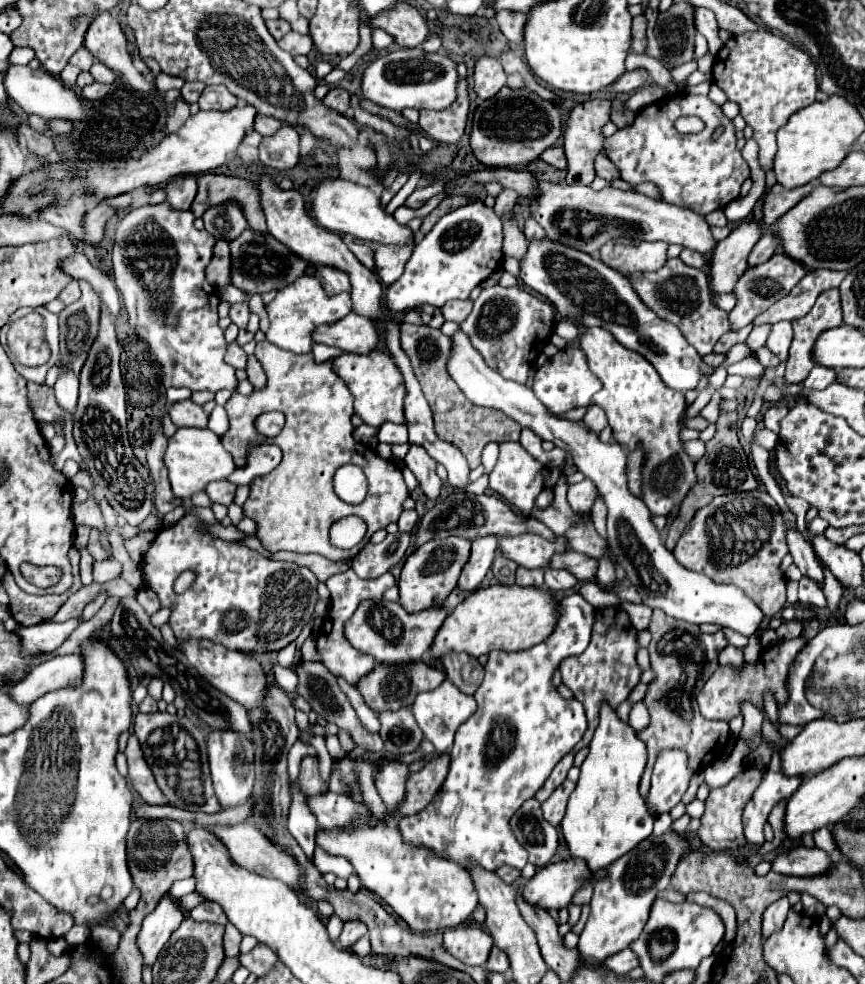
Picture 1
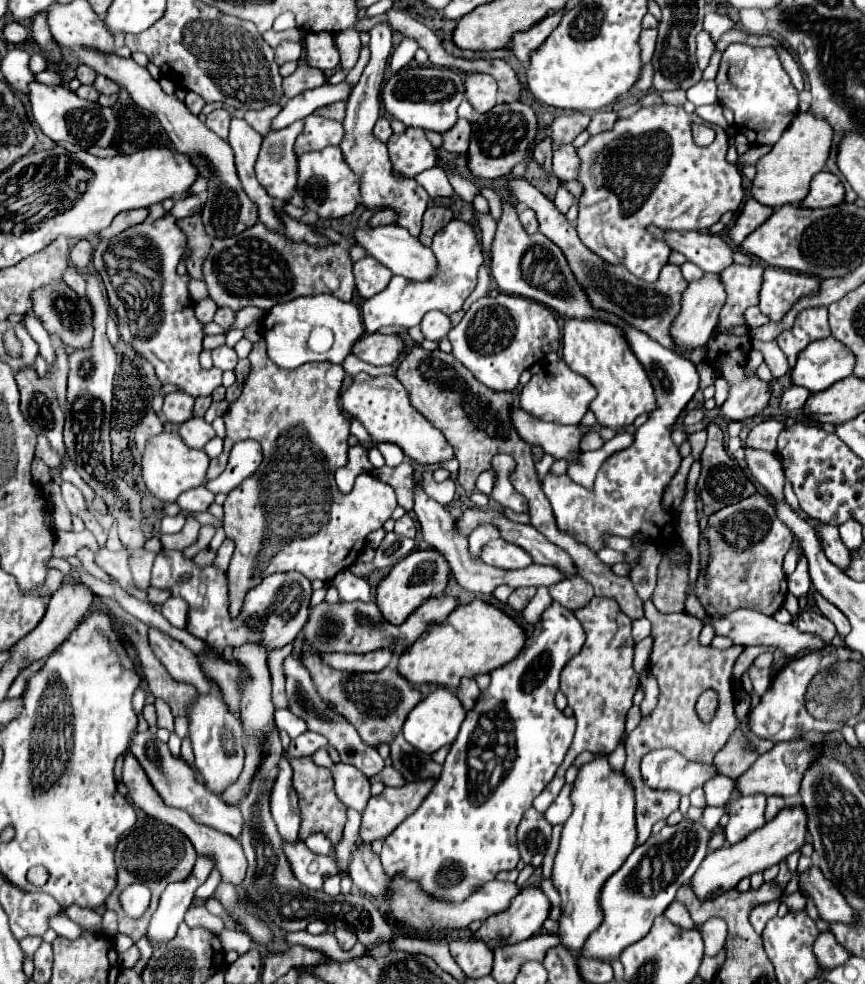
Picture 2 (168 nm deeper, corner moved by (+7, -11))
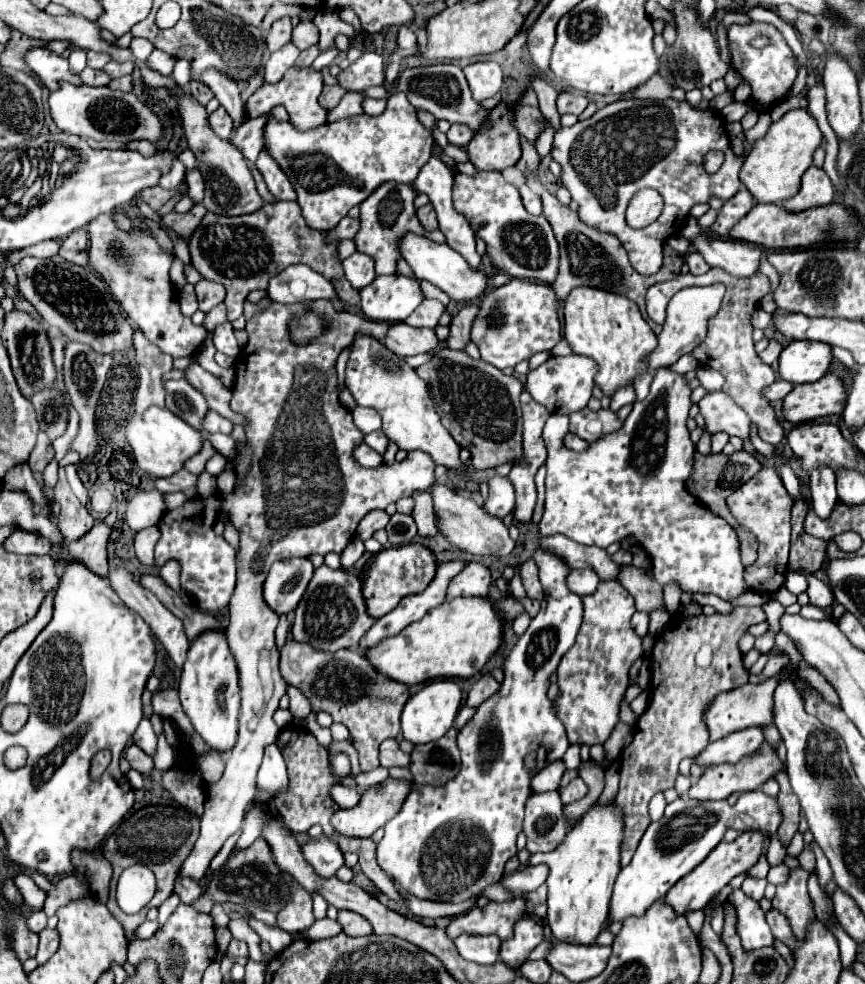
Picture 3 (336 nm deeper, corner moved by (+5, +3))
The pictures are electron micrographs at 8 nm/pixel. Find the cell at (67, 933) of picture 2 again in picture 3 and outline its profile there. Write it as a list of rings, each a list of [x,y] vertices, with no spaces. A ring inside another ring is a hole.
[[[14,874],[12,876],[14,880],[14,886],[18,888],[18,892],[22,892],[22,898],[26,902],[26,906],[30,906],[32,910],[40,910],[44,906],[44,900],[46,900],[46,892],[40,890],[32,878],[24,876],[24,874]]]

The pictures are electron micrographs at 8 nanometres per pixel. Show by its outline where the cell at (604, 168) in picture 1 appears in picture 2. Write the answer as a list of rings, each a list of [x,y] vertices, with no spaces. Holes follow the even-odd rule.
[[[560,146],[554,148],[554,176],[560,180],[576,180],[580,172],[580,156],[576,154],[574,146]]]

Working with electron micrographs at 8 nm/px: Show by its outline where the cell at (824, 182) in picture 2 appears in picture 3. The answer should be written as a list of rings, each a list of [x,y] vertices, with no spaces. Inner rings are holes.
[[[810,166],[802,176],[800,192],[782,202],[782,208],[788,212],[804,212],[808,208],[826,206],[834,198],[834,184],[822,168]]]

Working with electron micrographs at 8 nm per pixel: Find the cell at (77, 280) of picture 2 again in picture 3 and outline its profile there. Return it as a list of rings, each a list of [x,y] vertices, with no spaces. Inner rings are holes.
[[[78,230],[64,238],[64,242],[60,246],[60,256],[72,264],[88,266],[86,248],[88,248],[88,234],[86,234],[86,230]]]

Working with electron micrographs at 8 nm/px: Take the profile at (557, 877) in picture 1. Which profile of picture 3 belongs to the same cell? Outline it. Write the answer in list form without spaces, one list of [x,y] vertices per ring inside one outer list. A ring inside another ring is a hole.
[[[516,898],[510,902],[490,902],[484,908],[470,908],[462,916],[456,916],[448,928],[446,936],[456,940],[460,934],[496,934],[500,940],[506,940],[514,932],[514,922],[522,918],[526,910],[526,900]]]

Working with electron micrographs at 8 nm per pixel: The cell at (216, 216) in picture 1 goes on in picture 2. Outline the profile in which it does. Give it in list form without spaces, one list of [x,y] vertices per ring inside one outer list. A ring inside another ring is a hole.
[[[74,50],[72,54],[80,62],[94,68],[98,74],[104,74],[106,78],[110,78],[116,84],[120,84],[122,88],[126,88],[130,98],[140,108],[150,110],[160,120],[160,124],[166,130],[168,138],[172,140],[174,148],[192,156],[194,164],[200,168],[200,176],[208,178],[208,198],[202,208],[202,222],[204,222],[204,230],[208,236],[228,238],[228,236],[236,236],[256,224],[256,220],[258,220],[256,204],[244,194],[244,190],[240,186],[240,180],[238,180],[238,174],[234,168],[234,154],[226,140],[212,134],[204,126],[204,122],[198,120],[198,116],[194,116],[190,110],[186,110],[184,102],[176,100],[174,94],[162,92],[162,88],[150,76],[150,72],[146,68],[138,66],[132,58],[120,58],[116,54],[100,54],[96,50]]]

